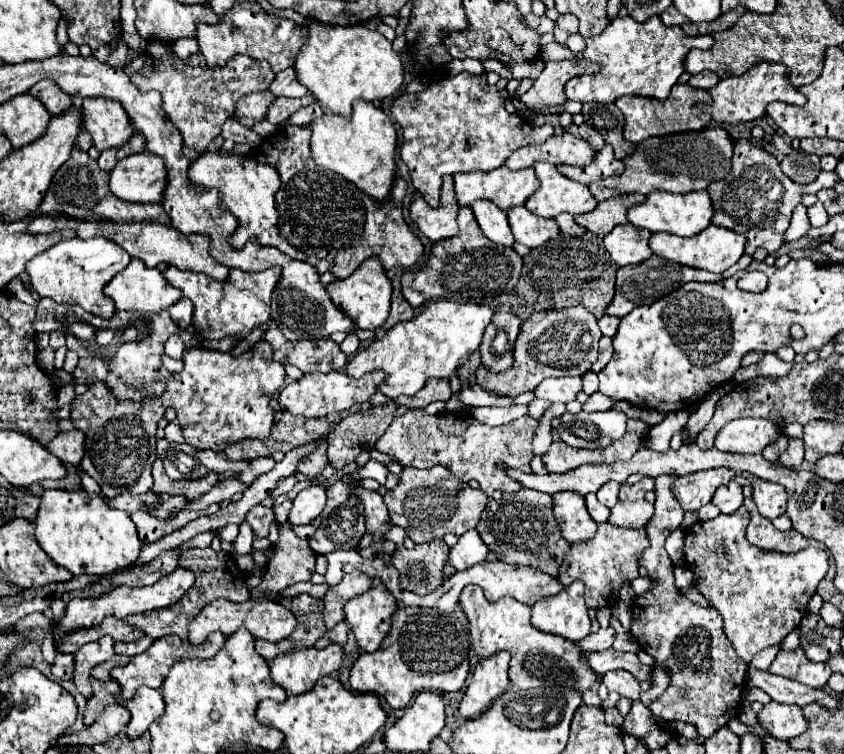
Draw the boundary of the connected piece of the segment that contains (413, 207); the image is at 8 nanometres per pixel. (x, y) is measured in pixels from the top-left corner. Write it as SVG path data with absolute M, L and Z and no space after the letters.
M444 176L440 206L432 208L424 202L424 198L416 198L410 204L410 218L426 238L430 238L432 242L438 242L442 238L450 238L458 234L458 222L456 222L458 208L460 206L456 202L452 176Z

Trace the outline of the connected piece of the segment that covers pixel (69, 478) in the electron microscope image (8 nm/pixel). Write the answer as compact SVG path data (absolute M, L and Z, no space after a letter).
M70 466L70 468L66 468L66 470L68 470L66 478L62 478L62 480L42 480L42 482L40 482L40 486L42 486L42 488L64 488L64 490L82 490L82 482L80 482L80 476L78 476L76 468L74 468L74 466Z

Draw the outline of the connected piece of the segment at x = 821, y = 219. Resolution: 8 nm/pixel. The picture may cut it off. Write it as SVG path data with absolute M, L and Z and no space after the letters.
M816 202L814 206L810 206L806 212L808 212L810 224L816 226L816 228L822 228L828 222L828 214L826 214L826 210L824 210L824 206L820 202Z

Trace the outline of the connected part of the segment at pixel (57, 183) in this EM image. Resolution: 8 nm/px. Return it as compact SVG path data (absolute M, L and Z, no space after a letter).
M72 148L70 158L58 168L54 174L44 200L40 204L40 212L50 214L68 214L72 218L102 218L102 220L114 220L114 222L140 222L140 220L156 220L160 224L170 226L170 218L166 216L162 204L138 204L138 202L126 202L116 198L108 188L108 172L104 172L96 160L92 160L86 152L80 148Z

